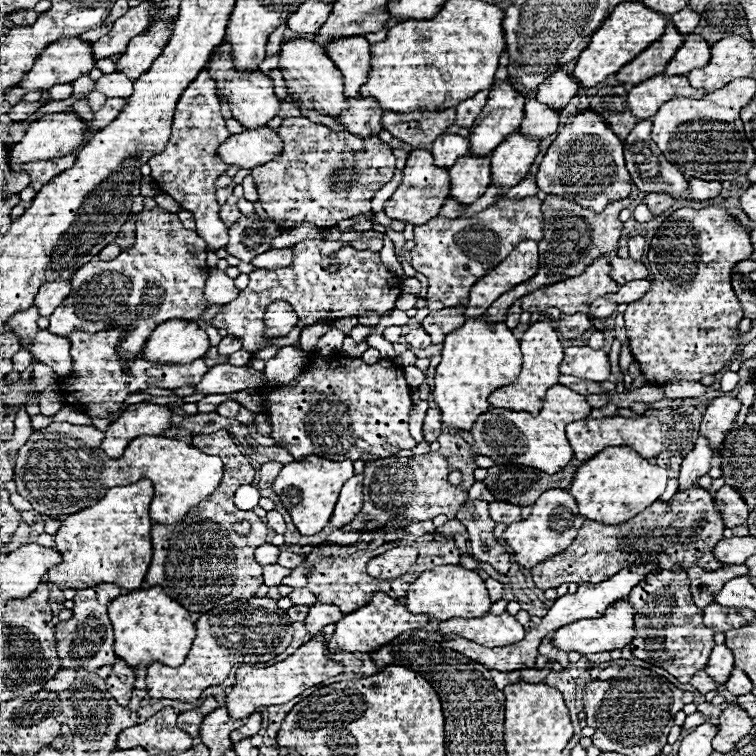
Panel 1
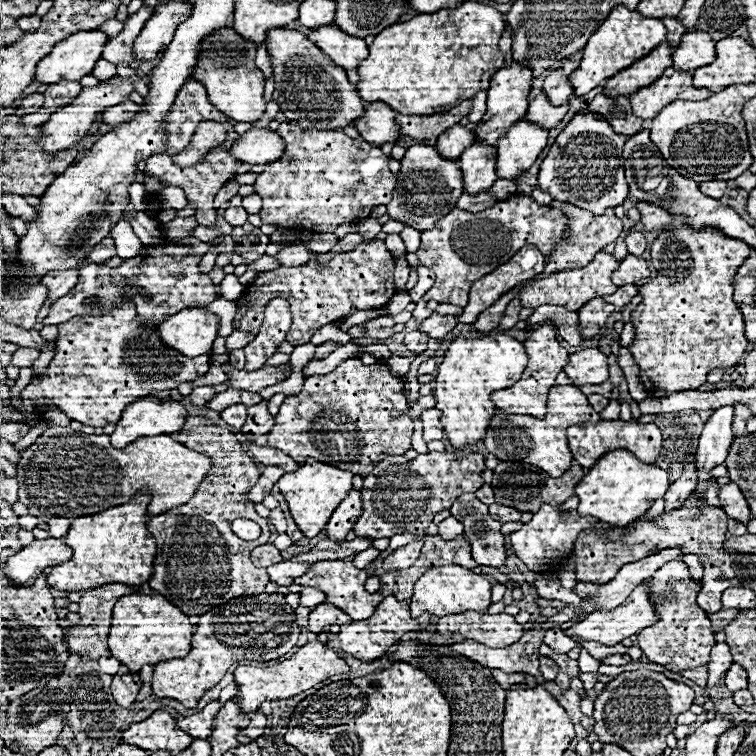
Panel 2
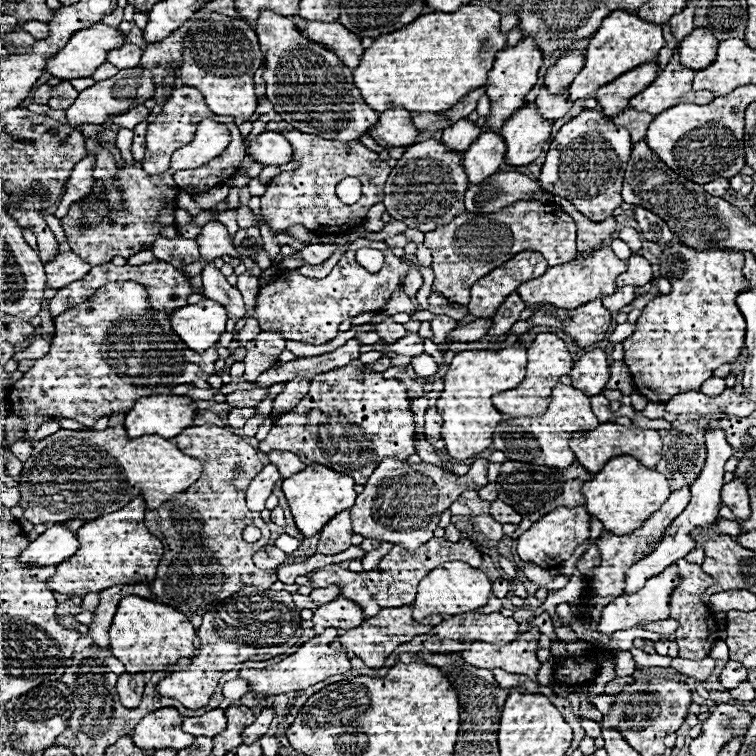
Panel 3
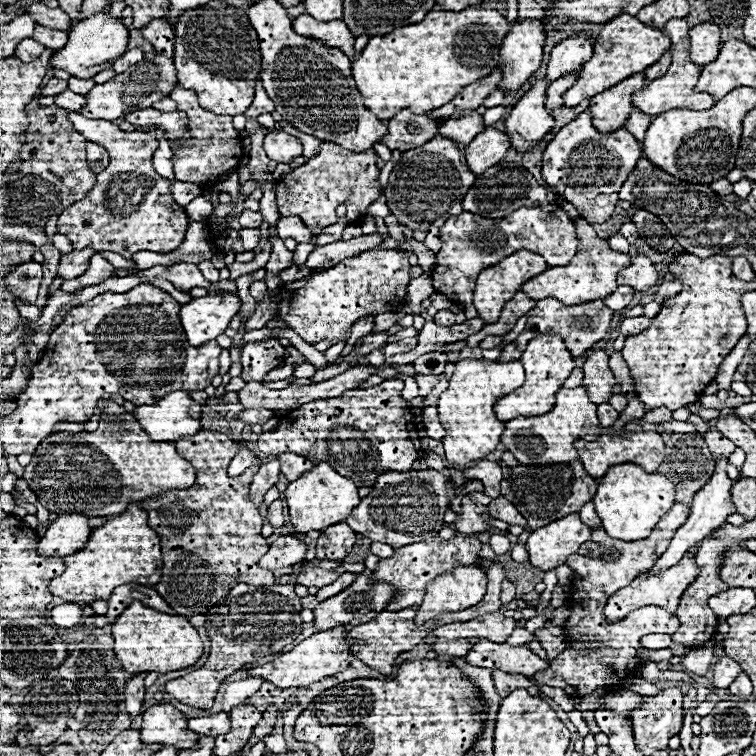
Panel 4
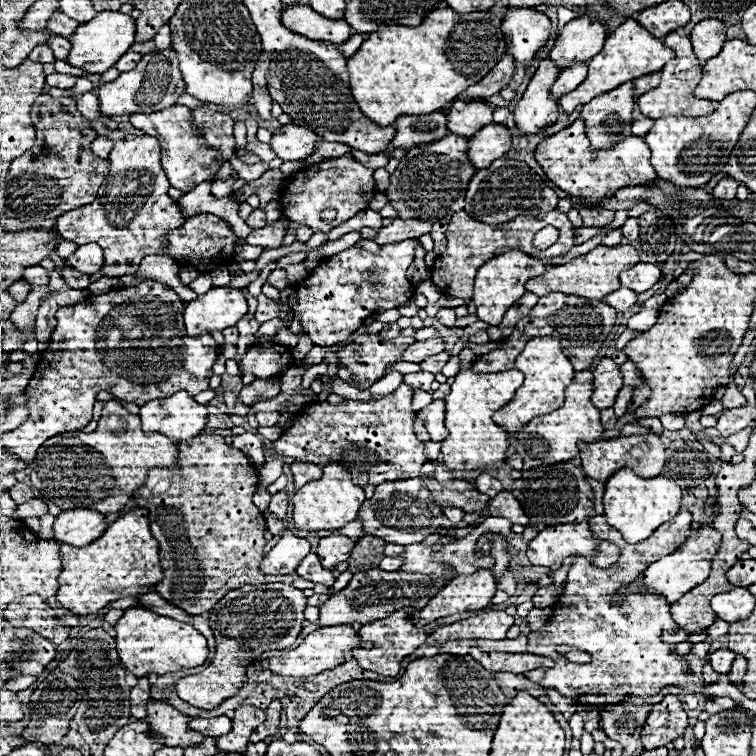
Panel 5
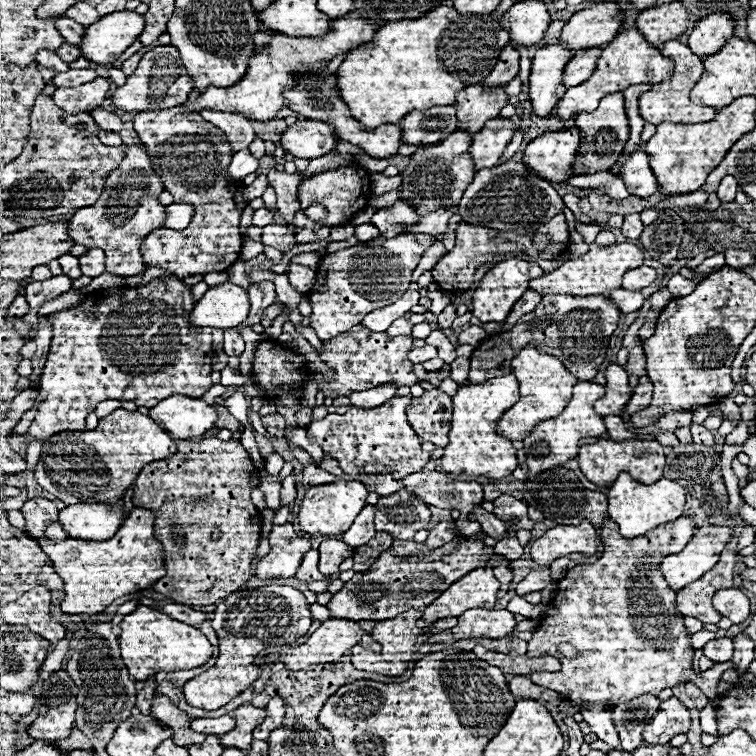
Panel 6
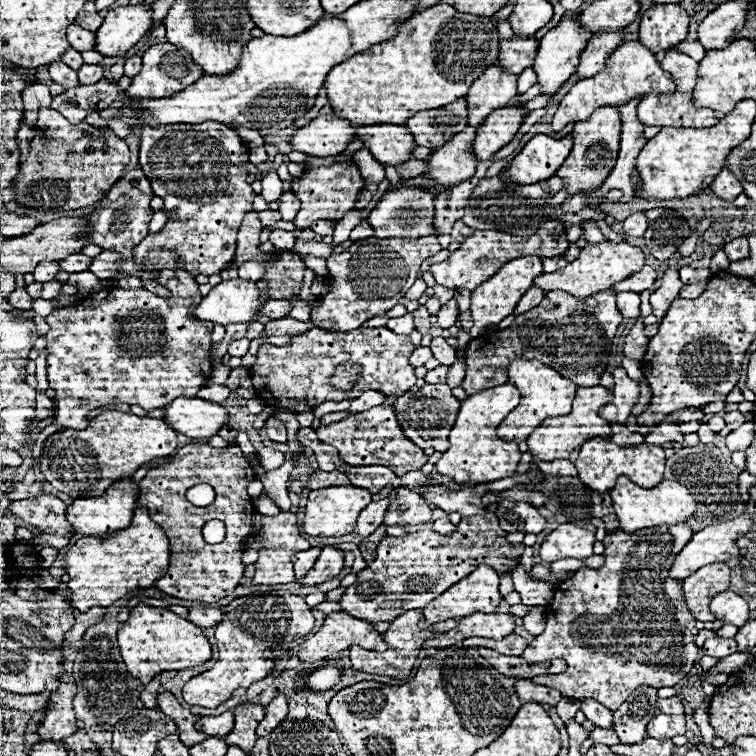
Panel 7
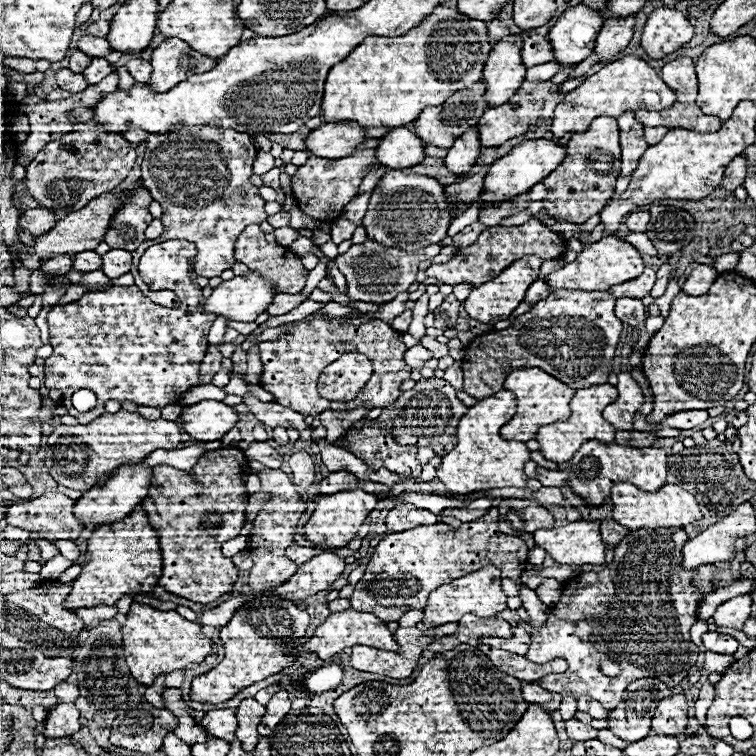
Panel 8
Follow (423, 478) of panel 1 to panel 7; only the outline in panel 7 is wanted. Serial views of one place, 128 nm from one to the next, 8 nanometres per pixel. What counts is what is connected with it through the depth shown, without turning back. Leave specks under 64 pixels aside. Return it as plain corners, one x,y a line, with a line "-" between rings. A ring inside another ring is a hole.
396,488
388,494
390,506
384,514
386,526
414,526
414,524
426,524
432,518
432,510
412,490

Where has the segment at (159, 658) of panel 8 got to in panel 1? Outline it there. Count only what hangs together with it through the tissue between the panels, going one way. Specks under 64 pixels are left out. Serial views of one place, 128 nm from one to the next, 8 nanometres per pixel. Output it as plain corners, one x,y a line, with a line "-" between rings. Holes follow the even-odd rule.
144,588
116,596
108,606
108,614
114,626
116,656
128,662
128,666
150,664
156,660
166,666
180,666
196,636
190,612
172,600
162,588

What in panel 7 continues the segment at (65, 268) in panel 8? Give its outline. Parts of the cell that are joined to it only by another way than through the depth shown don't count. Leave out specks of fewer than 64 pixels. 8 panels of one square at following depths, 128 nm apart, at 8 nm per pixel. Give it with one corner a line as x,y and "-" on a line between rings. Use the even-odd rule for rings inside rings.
40,262
34,270
34,278
36,278
36,282
42,282
42,284
50,282
50,280
54,280
58,270
60,270
58,262

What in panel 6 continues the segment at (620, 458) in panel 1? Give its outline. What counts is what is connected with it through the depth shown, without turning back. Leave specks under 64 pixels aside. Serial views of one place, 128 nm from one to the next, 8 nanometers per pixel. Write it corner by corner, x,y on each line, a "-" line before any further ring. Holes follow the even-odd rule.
622,472
608,490
608,516
620,526
620,534
624,538
638,538
664,522
680,518
686,504
684,496
684,488
674,480
660,478
654,484
640,484
628,472

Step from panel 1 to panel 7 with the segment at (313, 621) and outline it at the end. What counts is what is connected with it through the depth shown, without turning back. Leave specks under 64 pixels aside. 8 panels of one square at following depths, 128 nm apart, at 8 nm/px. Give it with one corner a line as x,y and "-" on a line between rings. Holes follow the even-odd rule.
486,512
484,516
462,518
456,532
450,536
438,534
430,528
420,528
418,532
408,534
406,538
386,536
376,550
376,560
358,572
356,582
346,588
340,606
342,612
352,614
354,618
362,618
374,622
374,606
378,610
422,610
428,602
432,602
442,590
454,586
466,578
466,574
474,572
480,564
492,566
496,572
512,572
520,560
520,546
506,542
506,532
498,526
494,512

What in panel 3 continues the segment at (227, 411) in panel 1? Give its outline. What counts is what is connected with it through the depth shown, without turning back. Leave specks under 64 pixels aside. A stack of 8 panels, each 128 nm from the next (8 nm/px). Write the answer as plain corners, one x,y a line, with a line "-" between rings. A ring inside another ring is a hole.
232,408
228,412
228,426
232,428
242,428
246,424
248,418
252,418
256,414
254,408

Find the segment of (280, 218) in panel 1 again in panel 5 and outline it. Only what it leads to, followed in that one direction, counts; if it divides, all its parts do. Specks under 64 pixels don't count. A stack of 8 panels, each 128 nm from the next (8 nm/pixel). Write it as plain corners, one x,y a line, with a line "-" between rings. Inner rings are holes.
346,152
340,158
330,158
324,160
320,164
314,164
302,172
292,174
282,186
280,190
280,204
282,204
282,212
288,220
300,222
308,228
312,228
314,232
328,232
334,226
350,220
352,216
356,216
358,212
368,208
368,202
376,196
376,182
372,178
370,168
366,168
362,162
356,162
354,156
350,152
-
332,208
336,210
336,218
334,220
322,220
320,214

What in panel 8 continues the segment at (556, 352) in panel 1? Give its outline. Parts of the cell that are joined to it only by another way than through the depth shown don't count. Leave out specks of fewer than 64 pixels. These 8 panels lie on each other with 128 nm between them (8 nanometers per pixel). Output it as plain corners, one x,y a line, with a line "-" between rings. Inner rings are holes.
518,368
512,370
504,382
506,390
512,390
514,396
518,398
518,410
514,414
514,418
510,418
510,422
506,426
500,428
502,438
506,440
520,440
520,442
528,442
534,438
534,434
538,432
538,426
546,426
550,422
562,422
562,418
570,416
570,400
574,396
574,388
566,386
564,382
556,380
554,376
546,374
540,368

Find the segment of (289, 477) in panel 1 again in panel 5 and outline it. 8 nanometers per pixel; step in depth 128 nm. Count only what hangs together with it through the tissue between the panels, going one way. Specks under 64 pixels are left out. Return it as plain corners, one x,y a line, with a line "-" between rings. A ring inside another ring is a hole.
332,462
332,464
326,464
322,470
324,470
322,478
308,482
306,486
298,488
292,496
292,502
294,502
292,518
294,518
294,526
298,530
306,530
306,532
338,530
356,518
356,512
360,510
362,502
366,500
364,490
360,486
352,484
350,474
346,470
342,470
342,466

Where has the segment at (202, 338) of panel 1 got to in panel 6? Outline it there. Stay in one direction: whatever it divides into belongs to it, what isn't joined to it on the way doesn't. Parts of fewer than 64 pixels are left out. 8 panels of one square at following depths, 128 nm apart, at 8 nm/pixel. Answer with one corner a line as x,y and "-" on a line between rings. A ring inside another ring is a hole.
232,282
210,288
192,308
188,322
198,328
236,328
248,316
248,292

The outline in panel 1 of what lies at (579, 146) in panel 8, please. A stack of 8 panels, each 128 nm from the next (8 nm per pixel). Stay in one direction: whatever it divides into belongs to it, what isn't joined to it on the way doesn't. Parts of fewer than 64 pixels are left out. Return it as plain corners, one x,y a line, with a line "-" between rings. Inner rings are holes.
668,24
664,36
658,42
650,44
646,50
642,50
642,54
638,54
632,62
628,62
626,66
622,66
622,70
616,72
618,82
634,84
642,82
642,78
650,78
650,74
660,74
666,62
670,62
670,58
678,50
678,46
682,46
682,42
684,36
674,28
674,24

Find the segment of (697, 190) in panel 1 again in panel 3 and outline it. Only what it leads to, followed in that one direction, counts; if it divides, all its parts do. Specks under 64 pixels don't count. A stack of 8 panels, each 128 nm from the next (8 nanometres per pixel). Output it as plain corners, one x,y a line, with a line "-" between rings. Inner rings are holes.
718,178
718,180
712,180
712,182
704,184
704,188
706,188
706,192
708,192
708,194
724,196
724,194
726,194
726,190
730,188
730,182
728,182
726,178

